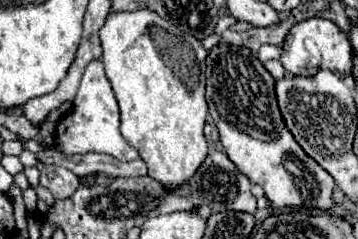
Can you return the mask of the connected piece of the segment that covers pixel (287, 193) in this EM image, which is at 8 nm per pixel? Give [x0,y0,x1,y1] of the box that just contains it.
[205,42,333,208]

